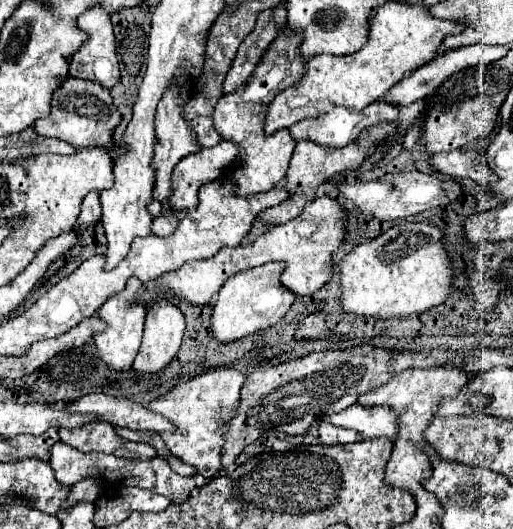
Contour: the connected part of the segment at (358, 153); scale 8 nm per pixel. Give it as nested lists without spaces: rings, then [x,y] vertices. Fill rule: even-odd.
[[[383,122],[383,124],[379,124],[379,126],[371,128],[371,130],[365,130],[355,142],[351,142],[351,144],[347,144],[347,146],[343,146],[343,148],[331,148],[331,146],[327,148],[327,146],[319,146],[319,144],[315,144],[315,142],[311,142],[311,140],[301,140],[301,142],[297,142],[295,152],[293,152],[293,158],[291,158],[291,166],[289,166],[287,176],[285,176],[285,182],[283,182],[283,188],[285,188],[291,196],[289,196],[285,202],[281,202],[279,206],[269,208],[269,210],[263,210],[263,212],[259,214],[259,220],[269,226],[269,224],[285,224],[285,222],[289,222],[291,218],[299,216],[301,210],[303,210],[303,206],[305,206],[305,202],[309,202],[311,198],[315,198],[317,188],[319,188],[325,180],[329,180],[329,178],[331,178],[333,174],[337,174],[337,172],[359,168],[359,166],[363,164],[363,160],[365,160],[367,150],[369,150],[371,146],[375,146],[377,142],[381,142],[383,138],[387,138],[387,134],[391,134],[391,130],[395,130],[395,124]]]

